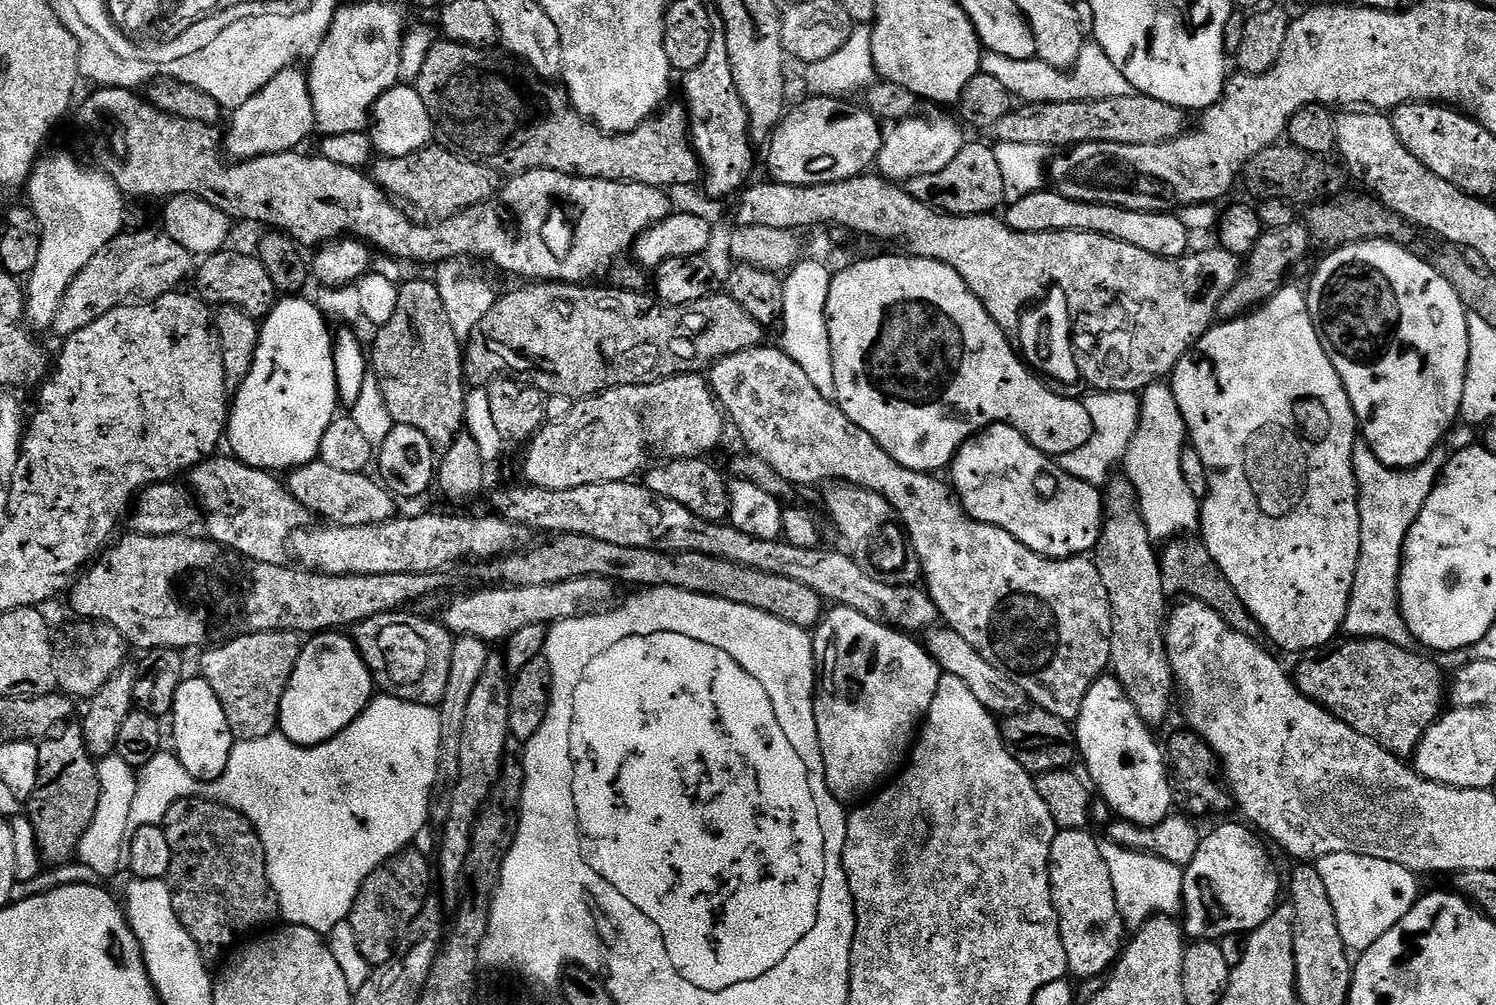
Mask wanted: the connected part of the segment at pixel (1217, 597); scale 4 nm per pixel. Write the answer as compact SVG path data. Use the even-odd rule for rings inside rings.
M1196 538L1173 539L1167 545L1169 548L1165 552L1163 549L1160 556L1160 573L1162 574L1162 586L1164 587L1165 596L1169 598L1180 596L1176 598L1187 598L1202 602L1216 611L1236 632L1240 632L1244 636L1255 637L1256 632L1258 632L1255 618L1248 613L1246 606L1238 598L1234 586L1230 586L1226 574L1222 574L1218 562L1214 562L1208 547L1199 539L1192 539Z

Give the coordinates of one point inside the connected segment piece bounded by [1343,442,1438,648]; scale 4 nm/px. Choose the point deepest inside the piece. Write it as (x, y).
(1390, 500)

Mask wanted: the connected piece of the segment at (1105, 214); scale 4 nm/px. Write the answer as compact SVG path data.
M1041 190L1013 204L1010 213L1011 226L1019 232L1101 232L1104 236L1130 242L1130 246L1138 246L1138 250L1146 250L1155 256L1164 257L1165 260L1179 260L1190 248L1190 229L1181 222L1179 215L1168 212L1135 212L1113 204L1087 204L1059 196L1054 190Z

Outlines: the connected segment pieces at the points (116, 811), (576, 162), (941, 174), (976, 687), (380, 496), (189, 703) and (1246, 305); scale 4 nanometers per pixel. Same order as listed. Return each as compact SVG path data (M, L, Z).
M115 754L103 757L97 763L96 769L100 783L98 810L95 812L95 822L79 844L77 857L98 875L112 876L124 866L130 838L130 811L134 804L138 772Z
M449 39L436 43L429 52L424 70L414 87L429 108L439 147L457 152L460 157L477 160L493 170L513 168L511 171L516 174L545 168L567 176L623 180L629 184L645 184L665 190L684 188L701 179L702 165L690 135L689 113L683 107L665 107L659 115L632 132L605 132L572 105L572 99L559 83L540 83L527 64L514 63L513 57L508 54L495 54L492 50L456 44Z
M965 143L958 158L954 158L946 170L938 170L938 174L915 176L907 181L906 187L918 202L950 216L987 216L1005 203L1001 167L988 144Z
M937 626L931 629L926 636L926 647L928 653L936 660L941 673L962 678L962 682L970 686L974 698L978 698L978 702L982 702L982 706L986 706L988 712L1000 718L1007 718L1029 707L1030 701L1022 686L1018 686L1018 682L1014 682L1005 672L998 670L998 666L986 662L986 658L982 658L982 654L978 654L978 650L974 650L974 646L970 646L970 642L966 642L966 638L962 638L962 634L958 634L952 628Z
M317 458L303 468L291 469L287 473L286 483L313 517L321 516L324 522L337 528L353 528L384 524L397 515L395 497L387 487L379 483L376 485L370 477L358 472L334 470L334 466L326 466L323 460Z
M202 676L187 677L178 688L171 713L174 718L174 752L184 768L202 784L223 777L236 739L213 687Z
M1297 222L1282 230L1265 231L1256 244L1256 249L1247 257L1240 281L1220 300L1219 315L1235 318L1269 301L1281 288L1285 287L1288 271L1307 254L1310 237L1307 223Z

